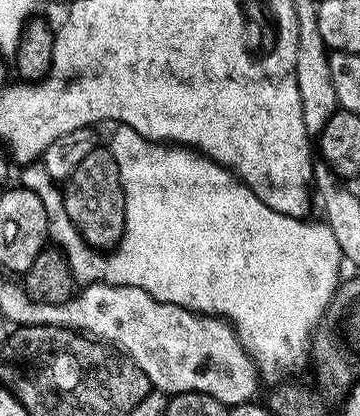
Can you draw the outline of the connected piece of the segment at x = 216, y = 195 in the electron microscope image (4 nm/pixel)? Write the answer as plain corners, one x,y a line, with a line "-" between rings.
117,124
115,129
116,145
114,144
114,152
118,163
118,171
120,172
122,191
124,192
124,233
120,236
120,242
116,244
116,248
111,250
111,252
107,253
91,249
81,239
80,232
70,223
70,217
66,215
64,210
64,194
61,186
52,180
52,176
46,172
43,164
25,164
23,166
24,174
21,175
19,181
23,188
34,191
34,195
38,195
38,199
42,199
42,207
46,207
46,215
48,216
48,236
51,244
64,252
64,257
70,263
70,271
77,282
84,285
103,283
106,285
138,287
159,301
174,303
178,307
190,310
192,313
218,317
227,321
232,326
233,331
235,331
236,338
240,340
244,350
255,361
259,376
263,380
265,377
272,384
272,387
279,386
283,382
280,380
287,373
292,373
295,369
302,368
304,364
307,366
310,361
312,335
315,333
316,327
319,325
320,319
330,303
330,299
336,294
337,285
342,280
340,265
342,266
344,256
338,247
338,239
334,239
334,231
330,231
327,223
319,223
320,225
312,226
311,220
282,215
278,211
266,207
266,203
262,203
262,199
258,199
258,195
254,195
254,191
250,191
250,187
245,185
231,169
225,169
217,161
211,161
208,157
187,147
181,147
175,143
148,141
142,135
138,135
138,131
134,131
129,125

